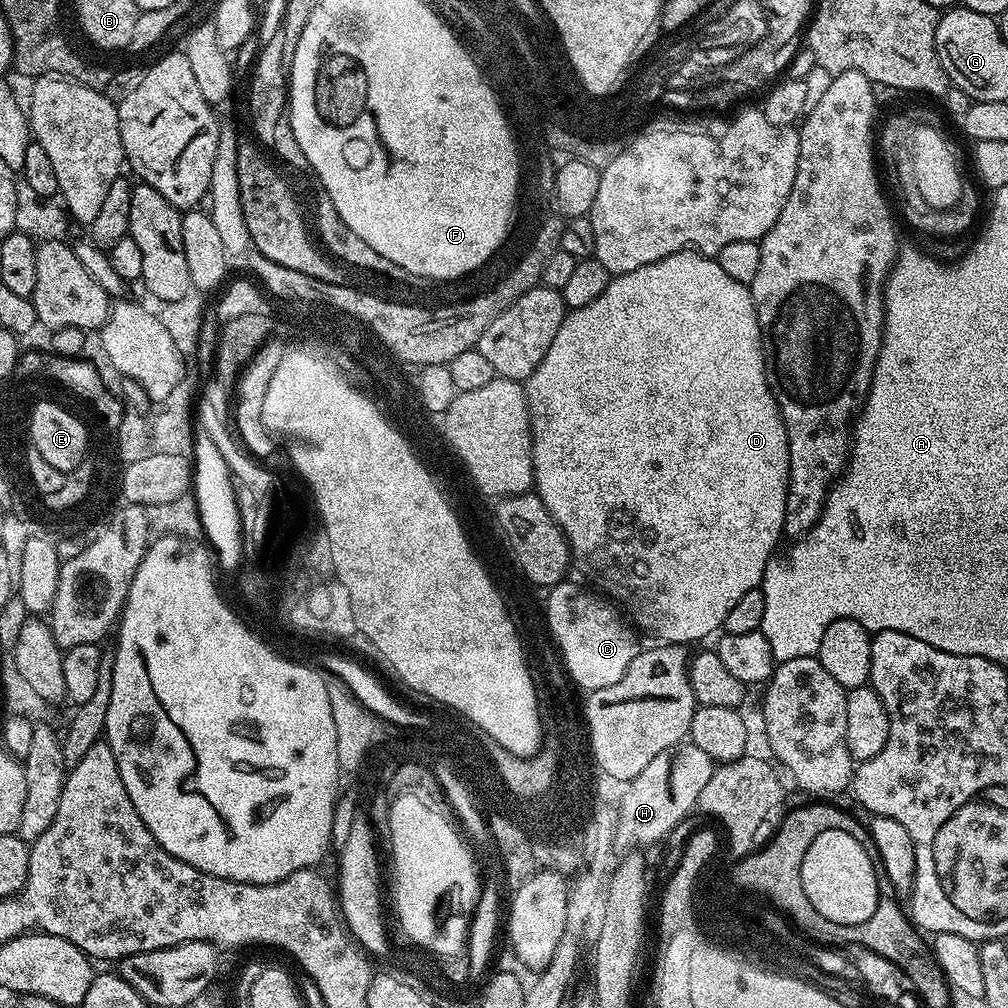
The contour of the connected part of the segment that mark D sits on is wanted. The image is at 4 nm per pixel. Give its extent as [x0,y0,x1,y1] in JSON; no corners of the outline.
[526,250,788,646]

